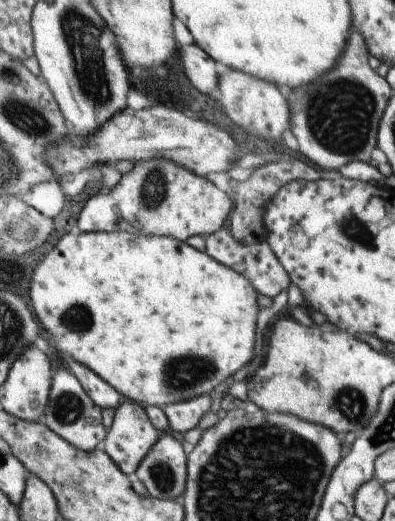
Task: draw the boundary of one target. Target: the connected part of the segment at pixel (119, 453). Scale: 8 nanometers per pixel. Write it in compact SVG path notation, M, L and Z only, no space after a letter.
M125 400L118 410L115 410L113 424L109 428L108 436L102 444L102 449L106 451L112 460L131 477L134 477L136 470L143 464L147 454L155 448L155 444L160 440L162 431L158 430L148 414L144 406L139 402Z

